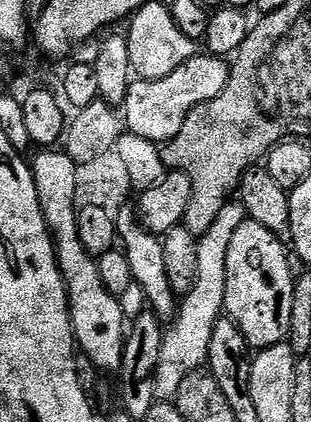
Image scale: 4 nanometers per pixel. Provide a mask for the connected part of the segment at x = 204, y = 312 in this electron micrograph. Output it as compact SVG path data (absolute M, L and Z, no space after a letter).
M229 200L218 212L210 232L198 239L198 280L194 280L194 288L183 295L174 318L176 330L164 330L161 359L158 360L154 375L154 393L160 400L175 399L178 388L182 388L182 380L190 376L190 372L201 369L208 361L210 352L210 336L216 323L224 314L226 300L226 252L230 252L230 240L242 224L249 221L244 203L239 200Z

